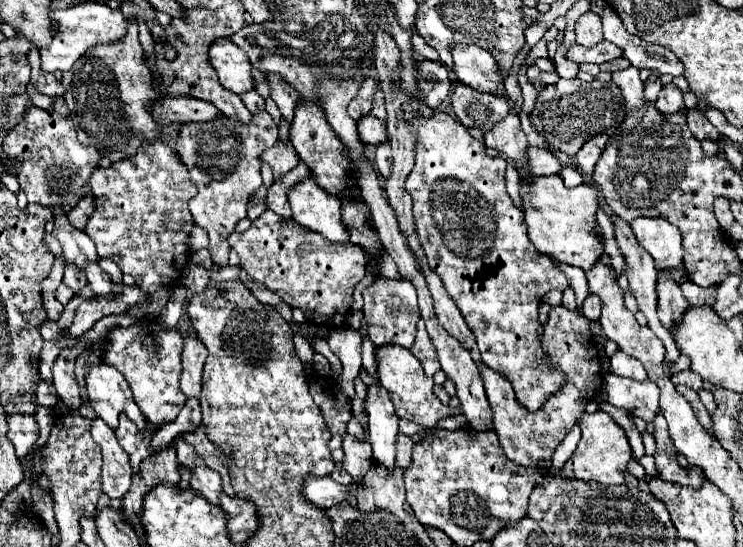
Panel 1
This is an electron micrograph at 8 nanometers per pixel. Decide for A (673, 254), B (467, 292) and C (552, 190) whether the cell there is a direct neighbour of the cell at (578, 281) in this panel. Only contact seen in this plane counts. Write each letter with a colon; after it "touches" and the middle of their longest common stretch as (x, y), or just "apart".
A: apart
B: touches (562, 274)
C: touches (572, 265)

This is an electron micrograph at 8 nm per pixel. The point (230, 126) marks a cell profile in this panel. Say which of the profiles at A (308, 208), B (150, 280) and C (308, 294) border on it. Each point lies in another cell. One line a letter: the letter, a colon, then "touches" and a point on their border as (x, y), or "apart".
A: apart
B: touches (191, 181)
C: touches (227, 240)

